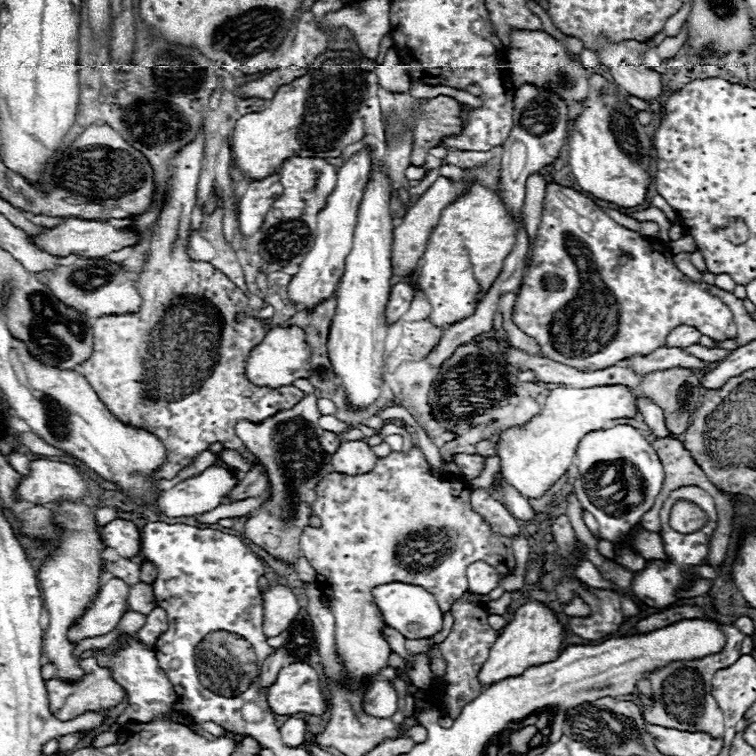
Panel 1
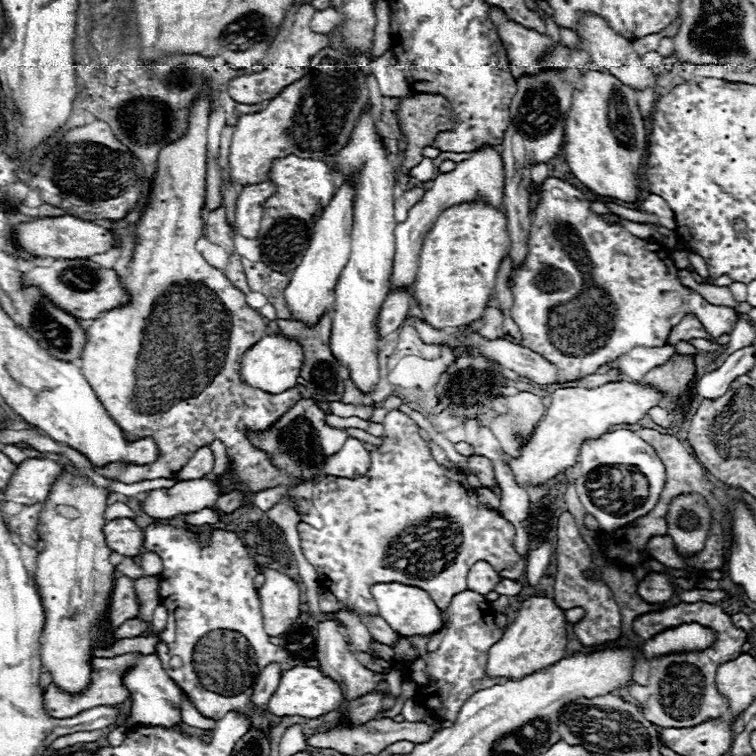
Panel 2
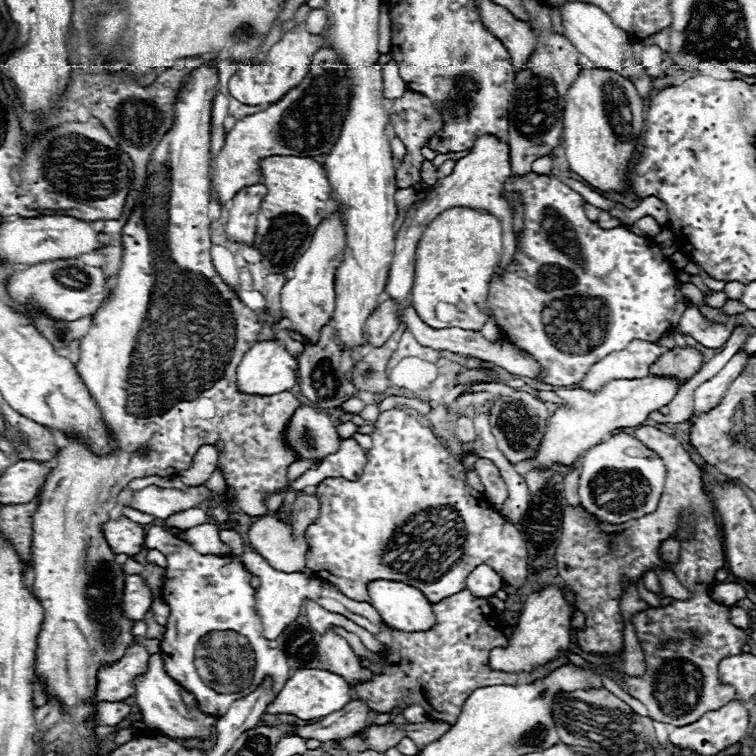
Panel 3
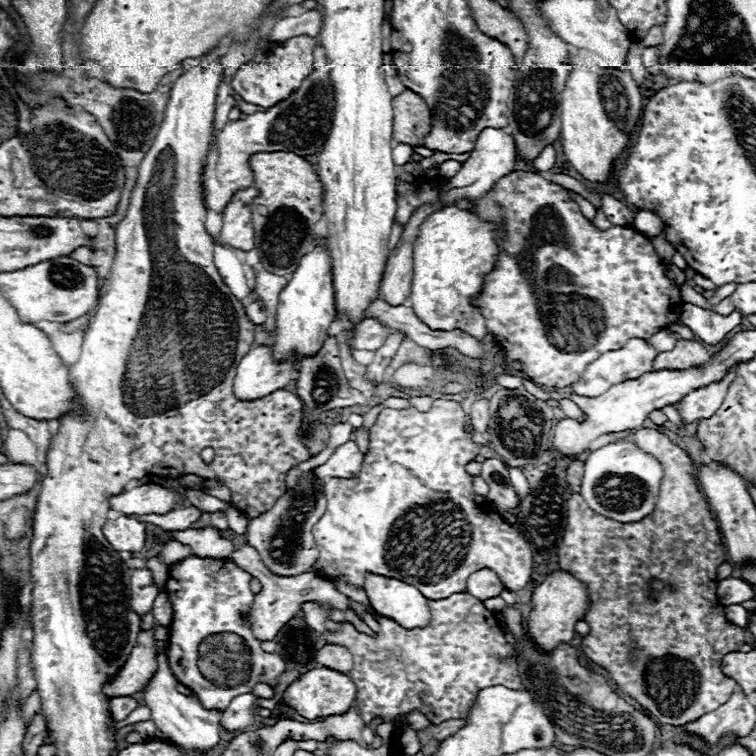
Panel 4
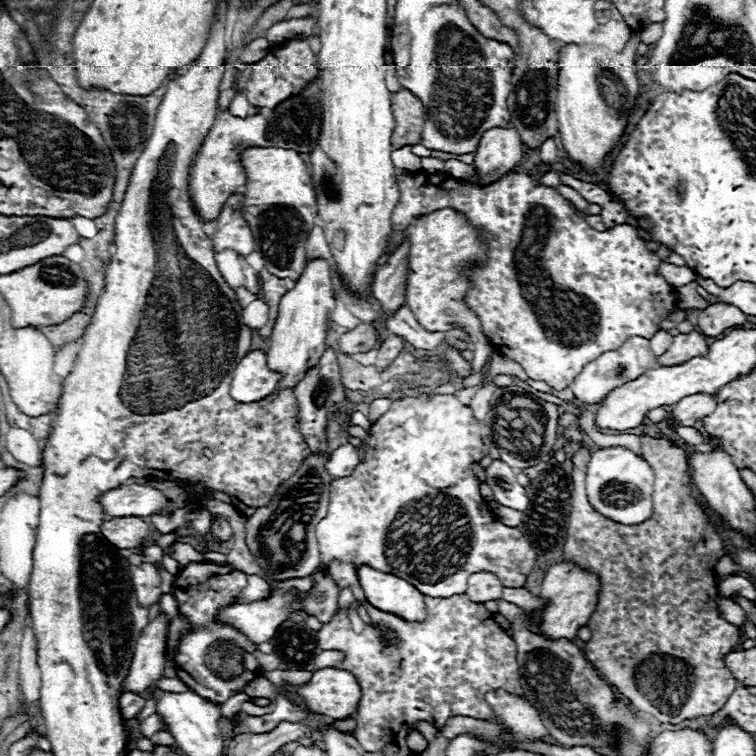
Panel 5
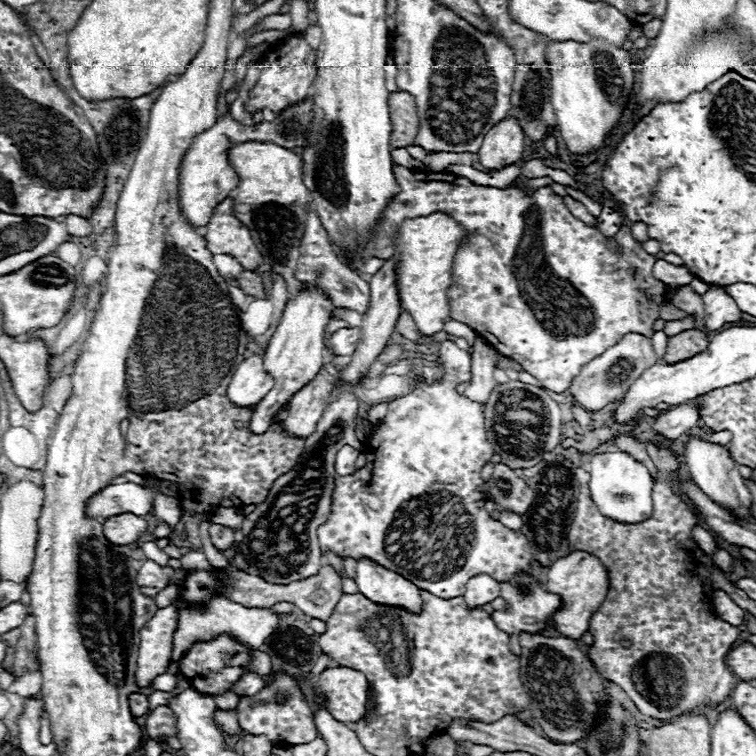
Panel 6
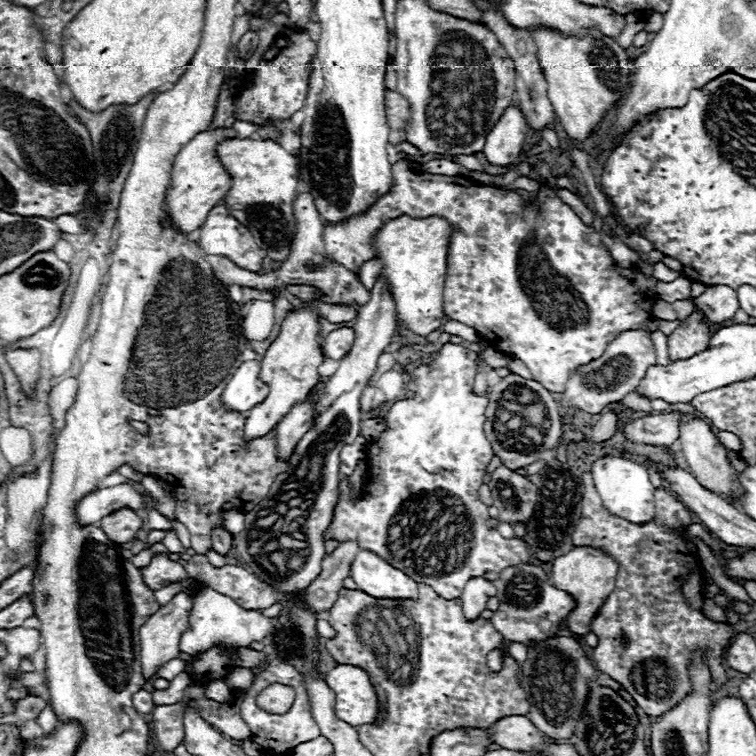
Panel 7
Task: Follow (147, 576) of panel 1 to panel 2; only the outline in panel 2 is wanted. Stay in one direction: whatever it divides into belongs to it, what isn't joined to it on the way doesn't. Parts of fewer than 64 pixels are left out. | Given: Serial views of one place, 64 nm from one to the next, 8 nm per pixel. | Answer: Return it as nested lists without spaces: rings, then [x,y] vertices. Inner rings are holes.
[[[144,552],[142,554],[142,562],[140,562],[140,566],[142,566],[142,570],[144,570],[144,574],[146,576],[152,576],[152,574],[160,574],[162,572],[162,560],[160,560],[160,556],[158,554],[154,554],[154,552]]]

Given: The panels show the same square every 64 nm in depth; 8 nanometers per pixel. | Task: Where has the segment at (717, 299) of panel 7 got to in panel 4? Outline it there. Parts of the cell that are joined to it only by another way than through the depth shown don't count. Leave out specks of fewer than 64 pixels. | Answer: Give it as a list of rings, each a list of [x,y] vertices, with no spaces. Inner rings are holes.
[[[684,304],[680,312],[680,322],[690,326],[696,338],[700,338],[704,344],[716,346],[720,344],[730,330],[734,330],[742,322],[742,312],[734,310],[728,316],[720,316],[712,310],[704,310],[694,304]]]

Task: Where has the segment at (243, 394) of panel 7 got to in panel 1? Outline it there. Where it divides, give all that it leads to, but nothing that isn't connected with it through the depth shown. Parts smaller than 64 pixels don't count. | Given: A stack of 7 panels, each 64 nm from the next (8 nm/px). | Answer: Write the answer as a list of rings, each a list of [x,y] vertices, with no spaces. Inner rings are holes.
[[[276,326],[268,330],[264,340],[254,350],[250,350],[250,356],[246,360],[246,378],[252,384],[264,388],[290,386],[298,378],[308,378],[308,368],[310,368],[308,360],[310,360],[310,350],[308,344],[304,342],[304,332],[296,326],[292,328]]]

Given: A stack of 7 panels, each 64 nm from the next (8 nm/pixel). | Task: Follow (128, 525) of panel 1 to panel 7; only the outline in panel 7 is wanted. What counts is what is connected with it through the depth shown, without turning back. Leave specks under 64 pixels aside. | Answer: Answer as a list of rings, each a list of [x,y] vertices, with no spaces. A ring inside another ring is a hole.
[[[120,508],[120,510],[104,516],[100,520],[100,528],[106,532],[106,536],[112,542],[124,544],[124,542],[130,542],[136,538],[138,530],[142,528],[142,520],[134,510]]]

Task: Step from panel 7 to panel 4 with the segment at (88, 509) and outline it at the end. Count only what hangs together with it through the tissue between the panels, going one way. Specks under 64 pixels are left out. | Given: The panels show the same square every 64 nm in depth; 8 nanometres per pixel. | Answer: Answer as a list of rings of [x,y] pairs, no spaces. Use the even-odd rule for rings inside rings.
[[[144,484],[124,490],[108,498],[110,508],[124,516],[146,516],[146,514],[168,514],[182,500],[158,484]]]

